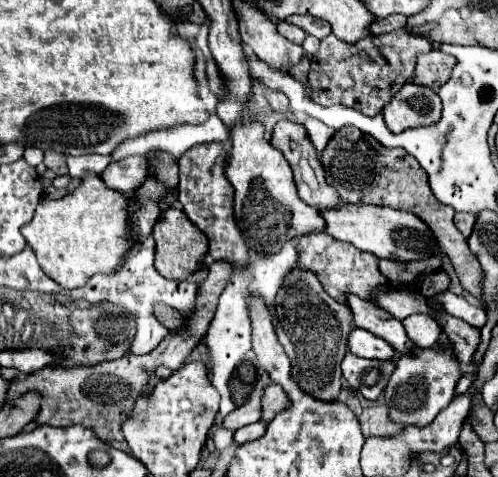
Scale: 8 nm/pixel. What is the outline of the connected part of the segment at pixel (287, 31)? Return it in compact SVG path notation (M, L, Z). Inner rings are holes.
M278 22L278 32L280 32L286 40L290 40L290 42L294 42L294 44L302 44L304 38L308 36L302 28L292 26L292 24L288 24L288 22Z

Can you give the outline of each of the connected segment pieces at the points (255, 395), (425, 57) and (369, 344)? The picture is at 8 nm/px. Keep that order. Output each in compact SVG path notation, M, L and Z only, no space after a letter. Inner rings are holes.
M258 380L254 386L252 396L246 400L246 404L234 408L222 422L226 430L238 430L242 426L254 424L260 420L260 396L262 396L262 382Z
M442 50L420 54L416 72L414 72L414 82L422 86L442 86L444 82L448 82L448 76L454 64L456 64L456 58L444 54Z
M354 328L348 336L348 350L356 356L362 356L362 358L380 358L380 360L388 360L394 356L394 348L374 336L372 332L366 332L362 328Z

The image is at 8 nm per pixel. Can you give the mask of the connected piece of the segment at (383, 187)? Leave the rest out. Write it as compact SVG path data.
M344 126L332 136L328 146L324 148L322 164L326 168L328 184L338 190L338 194L344 202L354 204L354 206L362 206L362 204L390 206L396 210L412 212L420 220L424 220L430 226L430 230L434 232L442 252L450 258L450 262L460 278L460 284L472 296L476 296L476 298L482 296L482 286L480 286L482 270L480 270L478 260L472 256L472 252L468 248L466 238L452 222L454 208L444 206L436 200L436 196L430 190L426 172L404 148L386 148L372 136L360 132L358 128Z

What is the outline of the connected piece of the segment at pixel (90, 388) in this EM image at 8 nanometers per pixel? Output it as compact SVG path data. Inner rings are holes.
M212 262L208 266L208 278L200 284L200 312L196 316L190 316L188 328L184 332L170 332L158 348L154 348L150 354L134 356L126 354L118 360L106 360L96 366L78 366L78 368L58 368L58 366L46 366L38 372L28 374L26 378L14 378L8 384L4 404L10 404L12 400L18 400L20 396L28 392L38 392L42 398L42 406L34 422L38 426L86 426L90 428L100 440L104 440L108 446L118 448L126 454L130 454L130 446L122 434L124 420L130 418L130 412L134 408L134 402L142 394L142 390L148 388L148 382L158 366L168 366L170 370L176 370L184 364L184 360L190 356L192 348L198 344L198 340L206 334L212 316L218 306L218 298L226 284L230 282L230 276L234 274L234 266L230 262Z

